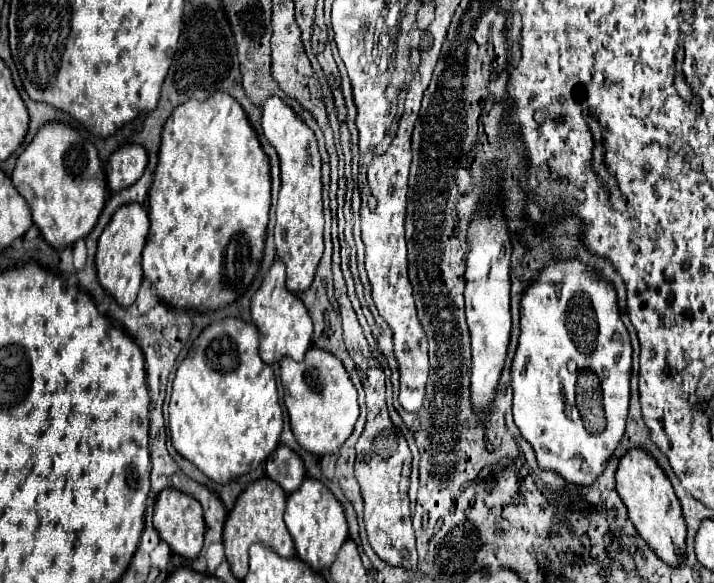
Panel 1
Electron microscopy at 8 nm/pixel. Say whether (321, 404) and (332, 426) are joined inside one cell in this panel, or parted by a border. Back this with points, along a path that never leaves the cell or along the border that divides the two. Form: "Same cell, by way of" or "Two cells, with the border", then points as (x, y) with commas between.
Same cell, by way of (326, 419)

